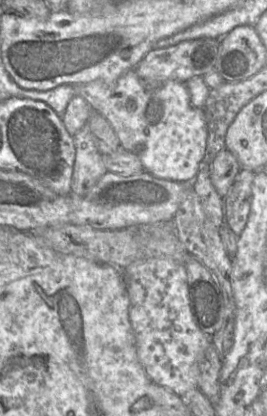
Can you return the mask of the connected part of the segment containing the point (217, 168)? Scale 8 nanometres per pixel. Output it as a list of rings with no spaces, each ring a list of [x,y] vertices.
[[[223,149],[210,160],[210,179],[218,195],[223,199],[241,169],[236,157]]]

